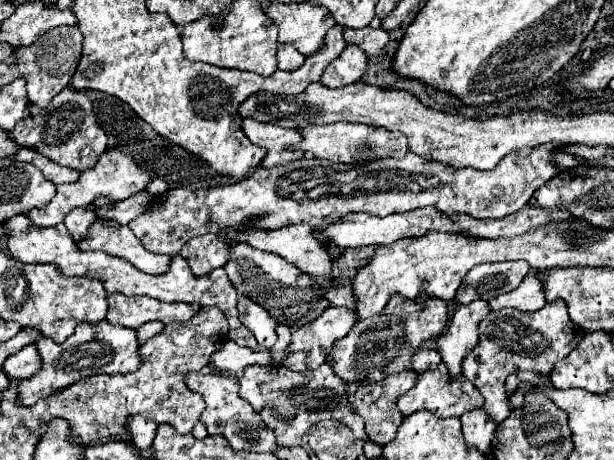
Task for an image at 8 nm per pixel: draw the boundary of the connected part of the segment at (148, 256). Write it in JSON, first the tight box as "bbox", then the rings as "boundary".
{"bbox":[76,218,170,274],"boundary":[[[96,218],[94,224],[88,228],[88,238],[78,240],[76,246],[84,252],[102,250],[106,254],[124,258],[146,274],[162,274],[168,270],[170,262],[170,256],[148,252],[128,226],[120,226],[114,220]]]}

